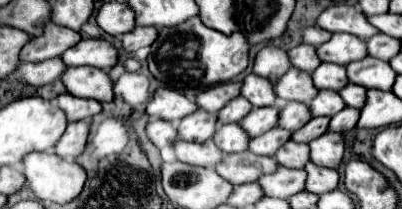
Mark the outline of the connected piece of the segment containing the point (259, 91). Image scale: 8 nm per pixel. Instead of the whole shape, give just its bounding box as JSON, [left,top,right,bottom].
[241,73,277,107]

